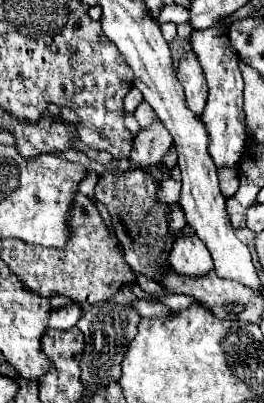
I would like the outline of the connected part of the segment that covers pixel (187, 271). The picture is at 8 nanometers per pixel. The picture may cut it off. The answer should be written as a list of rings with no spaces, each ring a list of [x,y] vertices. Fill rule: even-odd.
[[[178,235],[168,263],[178,275],[208,275],[214,269],[210,251],[196,235]]]

